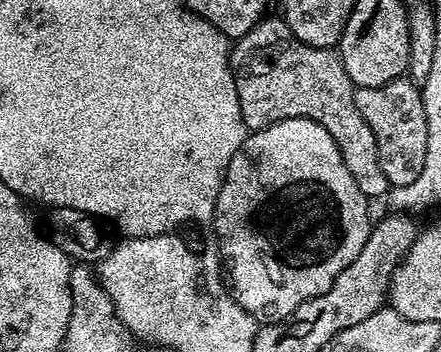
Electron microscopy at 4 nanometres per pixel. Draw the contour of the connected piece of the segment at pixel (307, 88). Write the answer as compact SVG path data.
M263 18L262 22L257 23L243 39L237 40L236 49L230 52L230 67L234 71L236 93L240 97L240 113L244 125L251 132L262 131L285 119L311 119L324 125L324 129L332 133L332 141L336 141L340 157L344 157L344 165L348 165L352 177L356 177L356 185L360 185L367 200L381 200L391 185L388 177L384 177L384 169L380 169L376 137L372 137L368 121L364 121L364 117L360 117L360 109L356 109L356 88L344 69L341 54L329 47L310 47L307 43L301 43L286 24L285 18L270 18Z

